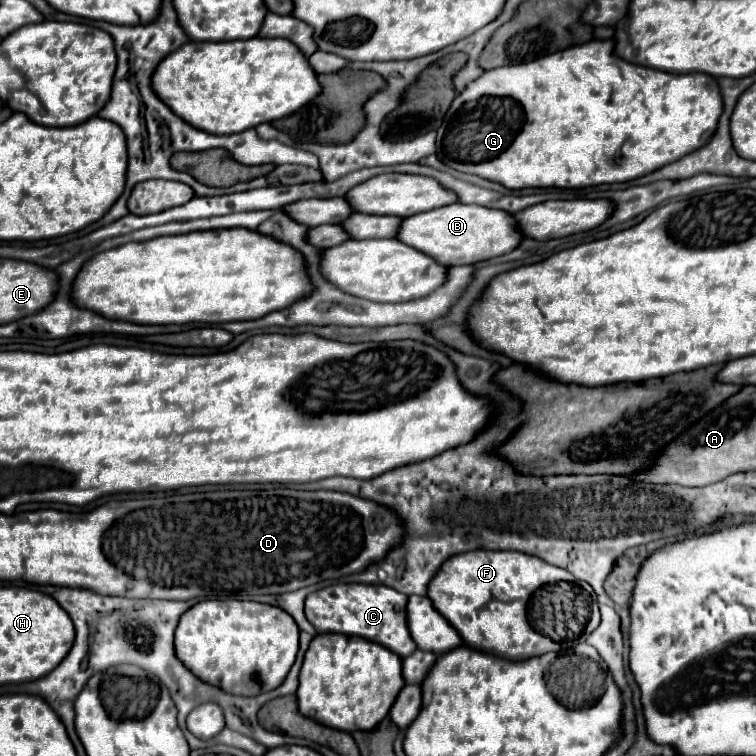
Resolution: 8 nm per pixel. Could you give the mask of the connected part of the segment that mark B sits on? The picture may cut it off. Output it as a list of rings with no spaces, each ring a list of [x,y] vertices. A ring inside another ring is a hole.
[[[456,202],[452,206],[442,206],[406,218],[396,238],[408,246],[414,246],[416,250],[420,248],[420,252],[436,258],[444,266],[458,266],[458,264],[476,264],[482,260],[508,254],[520,246],[524,234],[516,230],[516,220],[512,212]]]

